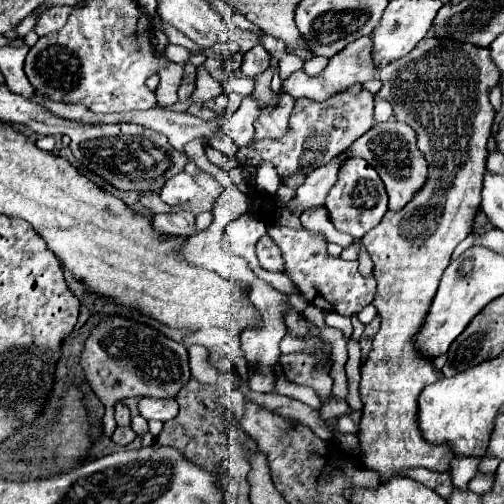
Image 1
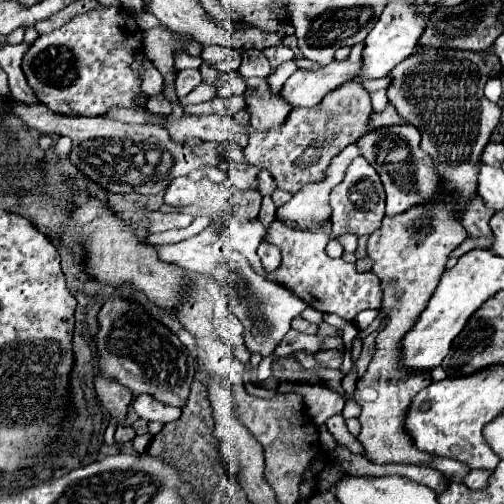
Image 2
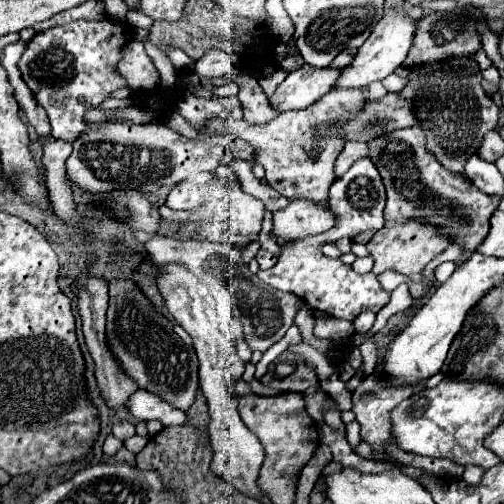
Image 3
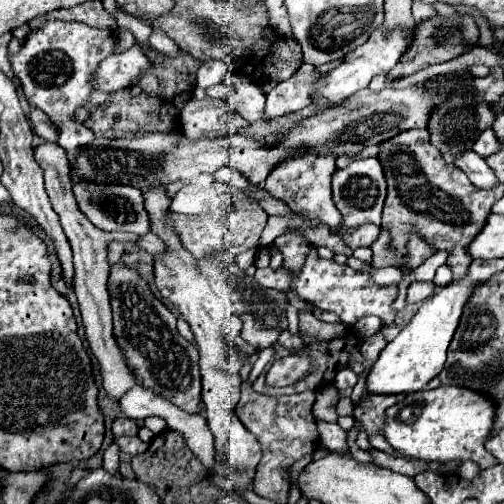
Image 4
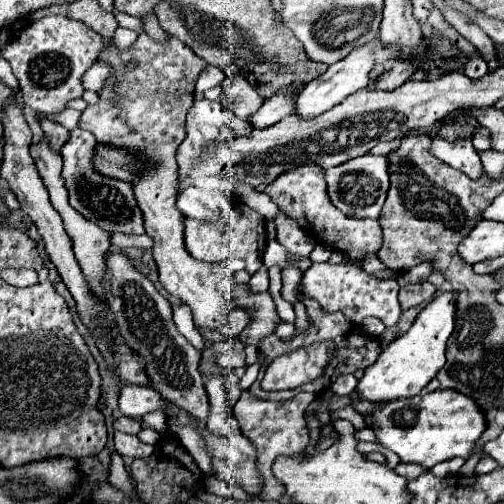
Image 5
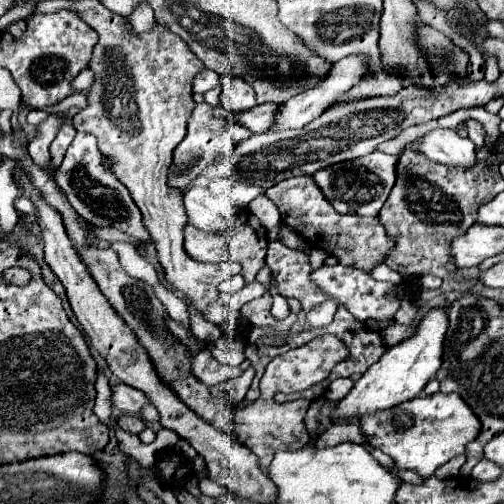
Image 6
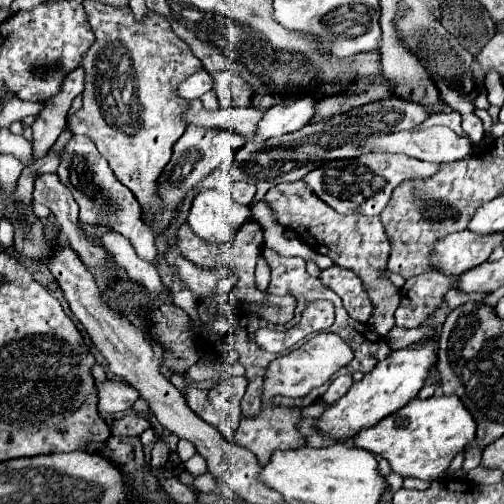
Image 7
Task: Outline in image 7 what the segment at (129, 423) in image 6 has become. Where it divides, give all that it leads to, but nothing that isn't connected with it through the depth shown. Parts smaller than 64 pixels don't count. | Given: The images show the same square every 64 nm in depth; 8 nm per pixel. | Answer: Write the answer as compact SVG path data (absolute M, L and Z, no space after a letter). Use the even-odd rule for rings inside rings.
M130 412L130 414L124 414L122 418L116 418L110 426L110 432L114 436L140 436L148 428L150 428L150 422L144 416Z

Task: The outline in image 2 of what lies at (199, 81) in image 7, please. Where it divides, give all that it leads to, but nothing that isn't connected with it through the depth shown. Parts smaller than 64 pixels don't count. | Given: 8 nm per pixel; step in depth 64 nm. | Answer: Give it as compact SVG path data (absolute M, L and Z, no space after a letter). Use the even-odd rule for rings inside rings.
M206 46L200 54L202 62L208 64L210 68L218 70L218 72L234 72L238 70L240 66L240 60L238 60L238 54L232 52L230 48L224 48L224 46Z

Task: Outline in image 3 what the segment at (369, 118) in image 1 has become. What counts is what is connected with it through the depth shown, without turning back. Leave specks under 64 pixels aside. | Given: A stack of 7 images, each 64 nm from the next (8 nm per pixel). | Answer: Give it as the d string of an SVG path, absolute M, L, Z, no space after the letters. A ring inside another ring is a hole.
M334 88L318 102L304 110L292 110L278 114L266 124L248 124L246 120L220 120L214 118L204 128L204 134L234 134L250 142L256 150L256 162L266 168L266 182L270 188L286 196L288 200L308 200L316 204L326 204L330 196L330 186L336 180L334 162L344 148L344 140L338 136L320 136L318 124L332 124L338 118L356 116L364 104L362 90L338 90Z

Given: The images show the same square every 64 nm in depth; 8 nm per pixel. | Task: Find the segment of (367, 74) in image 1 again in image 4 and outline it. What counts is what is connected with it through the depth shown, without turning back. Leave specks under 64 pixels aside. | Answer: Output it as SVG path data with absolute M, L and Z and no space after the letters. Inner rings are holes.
M302 64L292 78L276 84L274 90L268 94L262 120L272 122L274 118L298 112L308 106L312 88L316 86L316 80L320 76L322 74L318 74L312 64Z

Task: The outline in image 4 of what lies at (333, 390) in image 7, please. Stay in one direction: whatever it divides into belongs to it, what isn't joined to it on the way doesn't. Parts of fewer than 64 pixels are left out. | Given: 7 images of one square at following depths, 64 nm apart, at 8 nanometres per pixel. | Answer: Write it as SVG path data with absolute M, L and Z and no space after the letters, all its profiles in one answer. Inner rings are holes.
M346 368L346 370L340 370L338 374L336 374L336 378L334 378L334 386L336 386L336 390L348 390L348 388L352 388L354 384L356 384L356 380L358 380L358 376L350 370L350 368Z

